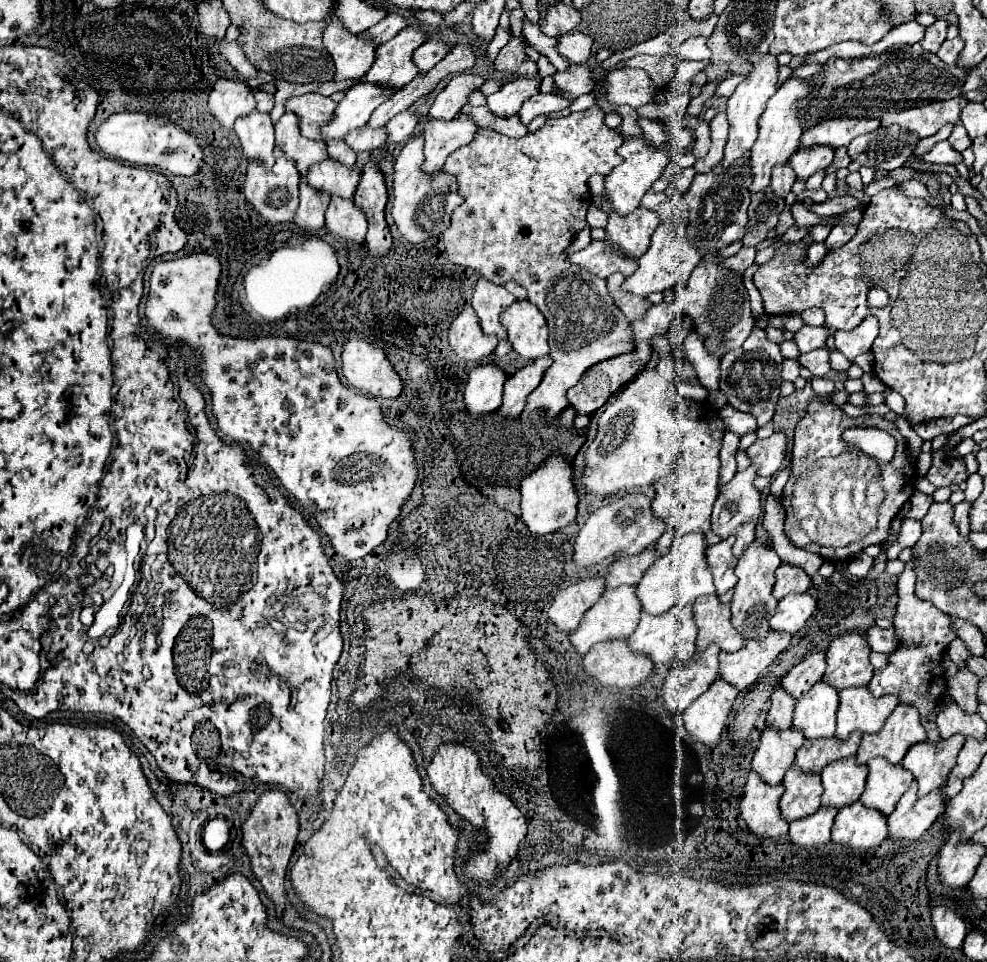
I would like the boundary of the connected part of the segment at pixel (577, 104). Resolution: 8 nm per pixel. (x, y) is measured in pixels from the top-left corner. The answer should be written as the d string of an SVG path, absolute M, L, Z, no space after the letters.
M595 92L584 94L571 102L569 109L571 112L583 111L595 104Z

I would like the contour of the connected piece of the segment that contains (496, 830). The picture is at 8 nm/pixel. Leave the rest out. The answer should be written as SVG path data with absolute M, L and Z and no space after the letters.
M459 742L441 744L429 762L427 774L433 788L439 794L445 794L445 800L451 804L451 808L457 810L459 816L469 820L473 826L487 830L489 844L483 852L473 854L469 858L469 862L465 864L465 874L477 880L479 884L491 884L495 876L515 858L519 842L527 834L525 814L513 804L513 800L507 794L503 794L495 786L493 778L483 772L477 752L465 744Z

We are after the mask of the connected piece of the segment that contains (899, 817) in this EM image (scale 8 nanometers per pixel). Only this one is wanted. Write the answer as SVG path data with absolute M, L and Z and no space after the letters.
M913 782L901 796L895 812L889 816L889 836L895 840L919 840L919 836L945 810L945 800L941 788L919 798L917 782Z

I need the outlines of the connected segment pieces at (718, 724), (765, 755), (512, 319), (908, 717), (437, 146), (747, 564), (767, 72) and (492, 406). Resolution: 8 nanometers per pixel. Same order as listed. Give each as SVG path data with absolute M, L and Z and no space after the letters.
M717 678L709 690L681 714L687 734L705 746L717 746L737 694L739 690L733 684Z
M765 726L759 748L753 756L753 770L767 780L767 784L779 784L785 770L793 764L795 752L801 748L805 736L797 728L779 730L775 726Z
M515 300L505 308L501 322L519 356L525 360L535 360L549 354L547 320L535 304L529 300Z
M899 704L891 716L885 720L883 728L875 734L863 734L857 762L865 764L871 758L883 756L891 764L899 764L909 750L909 746L925 740L925 728L921 726L921 716L917 708Z
M457 114L453 120L429 120L425 124L425 172L437 176L445 158L457 148L469 144L477 132L477 124L469 114Z
M753 540L739 556L739 564L735 568L739 582L735 586L735 594L731 600L731 612L733 612L731 620L735 628L745 634L747 642L753 638L761 638L765 636L765 632L769 632L769 620L777 606L777 600L773 596L773 584L775 584L775 570L779 566L781 566L781 558L767 544L767 540Z
M755 54L751 56L751 72L745 76L745 80L737 86L735 94L727 100L727 118L729 118L729 140L725 146L725 158L723 158L723 166L731 166L735 160L739 160L741 156L749 156L751 154L751 146L755 144L757 138L757 120L761 116L761 112L765 110L767 100L777 92L775 84L777 84L777 74L779 74L779 64L777 64L777 56L773 54Z
M481 364L469 372L465 388L465 406L471 414L493 412L501 406L507 374L497 364Z

